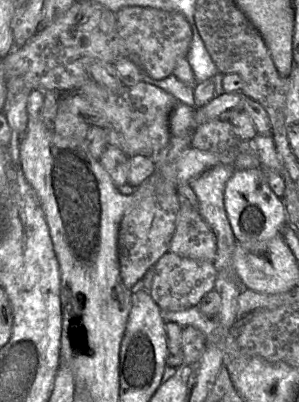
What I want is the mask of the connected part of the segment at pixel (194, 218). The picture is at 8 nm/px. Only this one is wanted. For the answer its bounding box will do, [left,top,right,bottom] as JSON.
[169,205,216,261]

